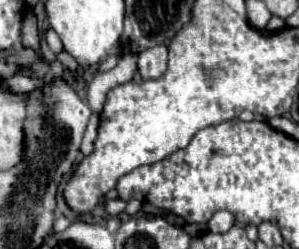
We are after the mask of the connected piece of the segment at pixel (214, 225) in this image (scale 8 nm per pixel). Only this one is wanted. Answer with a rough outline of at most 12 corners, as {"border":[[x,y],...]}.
{"border":[[218,211],[208,221],[212,233],[226,233],[234,225],[230,211]]}

